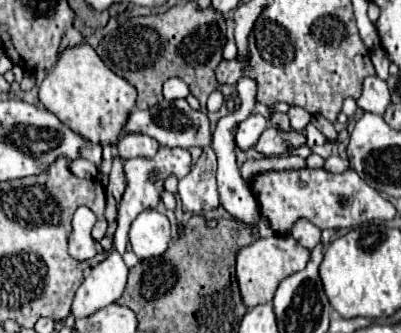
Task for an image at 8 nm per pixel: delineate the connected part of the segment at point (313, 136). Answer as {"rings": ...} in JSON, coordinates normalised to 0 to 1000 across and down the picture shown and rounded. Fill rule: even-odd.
{"rings":[[[778,366],[768,372],[761,384],[763,390],[763,435],[768,441],[781,441],[786,435],[805,435],[818,420],[808,411],[808,405],[781,375]]]}

